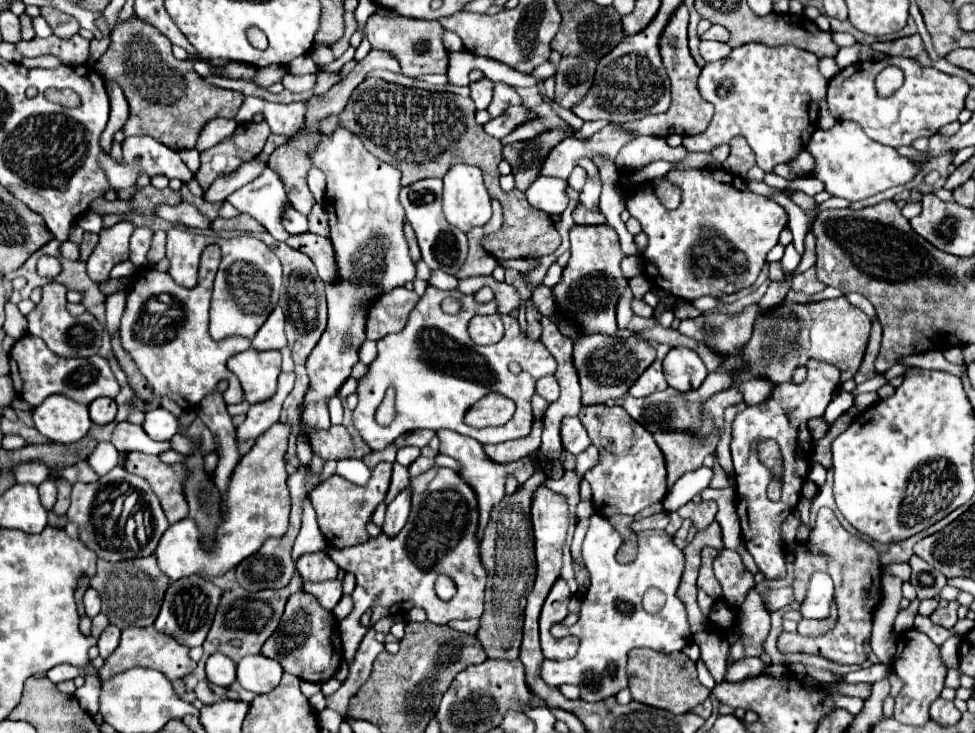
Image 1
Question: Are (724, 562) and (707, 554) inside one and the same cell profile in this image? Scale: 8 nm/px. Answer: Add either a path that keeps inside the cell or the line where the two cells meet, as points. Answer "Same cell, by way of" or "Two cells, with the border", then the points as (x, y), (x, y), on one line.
Two cells, with the border (719, 551), (717, 557), (713, 560), (713, 570), (715, 577), (718, 578), (718, 581), (722, 586), (723, 598)

